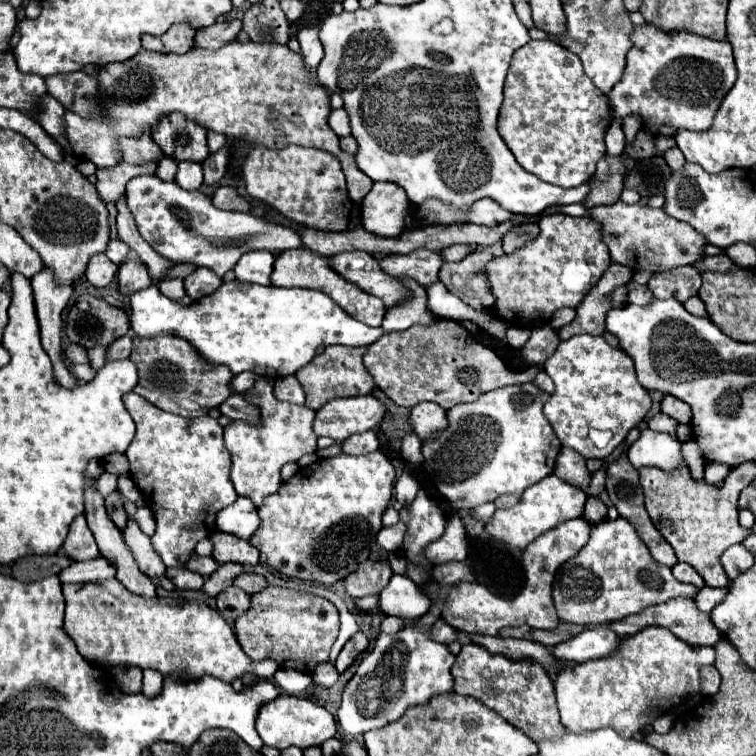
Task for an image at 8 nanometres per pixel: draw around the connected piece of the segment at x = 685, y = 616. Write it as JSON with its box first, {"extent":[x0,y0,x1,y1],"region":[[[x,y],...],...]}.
{"extent":[610,597,720,647],"region":[[[678,597],[678,599],[672,599],[668,603],[662,603],[662,605],[652,605],[648,609],[644,609],[642,613],[638,615],[632,615],[632,617],[624,617],[620,621],[614,621],[610,625],[612,631],[618,633],[618,637],[628,637],[628,635],[634,635],[638,633],[640,629],[644,627],[650,627],[650,625],[658,625],[658,627],[666,627],[670,629],[676,637],[680,637],[682,641],[690,643],[690,645],[710,645],[714,647],[716,641],[720,641],[720,633],[718,629],[712,625],[710,621],[710,615],[708,613],[702,613],[692,599],[684,599],[684,597]]]}

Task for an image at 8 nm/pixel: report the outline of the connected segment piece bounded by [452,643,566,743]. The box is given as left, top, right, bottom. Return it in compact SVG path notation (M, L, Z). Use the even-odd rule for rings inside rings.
M470 643L464 645L458 653L456 665L452 667L452 675L456 693L478 699L488 709L496 711L502 719L506 719L510 725L526 733L534 743L540 743L548 737L560 737L560 733L566 733L556 707L554 683L550 681L548 673L542 669L540 663L512 661L504 655L488 653L488 649L484 649L482 645ZM484 669L488 671L486 677Z

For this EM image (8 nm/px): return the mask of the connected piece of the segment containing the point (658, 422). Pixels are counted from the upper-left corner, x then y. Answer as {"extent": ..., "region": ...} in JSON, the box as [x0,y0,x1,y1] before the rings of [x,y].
{"extent":[650,413,678,437],"region":[[[658,413],[650,419],[650,429],[664,429],[664,433],[668,433],[672,437],[676,437],[676,427],[678,427],[678,423],[664,413]]]}

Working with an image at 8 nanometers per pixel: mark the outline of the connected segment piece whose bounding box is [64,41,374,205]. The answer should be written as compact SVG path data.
M230 41L218 51L206 51L206 49L194 49L184 55L176 53L154 53L142 49L134 59L122 61L122 63L108 63L106 67L100 69L100 91L104 93L106 101L102 101L106 121L90 121L84 119L76 113L66 111L66 135L68 141L74 149L74 155L80 161L92 161L96 167L112 167L120 163L120 153L118 153L118 137L140 137L142 131L150 131L152 125L160 121L166 113L180 111L188 119L204 125L210 131L222 133L226 137L234 139L246 139L256 145L264 145L268 149L276 147L286 147L290 143L302 145L302 147L316 147L332 153L338 157L346 183L348 183L348 193L350 199L360 205L360 201L366 197L366 193L372 189L372 179L366 173L360 173L356 169L356 161L352 155L344 153L338 145L338 135L330 129L328 125L328 115L332 111L330 107L330 97L324 87L316 83L314 77L308 77L304 71L304 59L298 53L292 53L288 45L278 45L278 43L240 43L240 41Z

